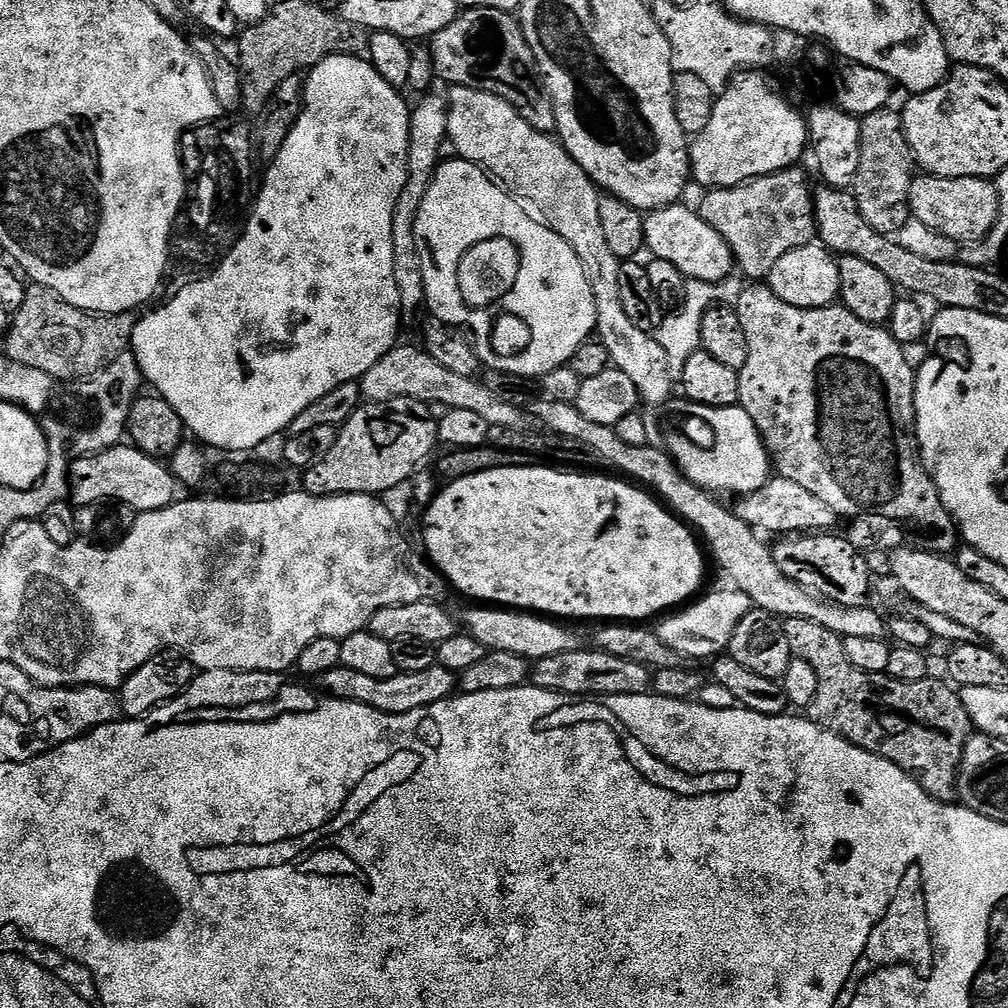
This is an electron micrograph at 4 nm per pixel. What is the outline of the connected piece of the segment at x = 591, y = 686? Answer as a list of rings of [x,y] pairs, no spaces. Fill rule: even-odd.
[[[581,650],[554,654],[554,658],[542,658],[530,668],[530,684],[551,692],[565,692],[573,698],[594,696],[642,696],[652,687],[653,673],[644,664],[618,658],[609,652]]]

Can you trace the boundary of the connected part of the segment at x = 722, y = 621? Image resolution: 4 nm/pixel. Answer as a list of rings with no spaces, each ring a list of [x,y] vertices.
[[[735,590],[712,592],[709,596],[702,596],[695,602],[681,607],[675,614],[665,615],[659,621],[661,624],[655,625],[654,628],[656,636],[662,638],[662,642],[666,642],[666,646],[670,650],[674,650],[686,658],[708,655],[711,657],[713,654],[723,653],[728,647],[738,622],[753,607],[750,597]]]

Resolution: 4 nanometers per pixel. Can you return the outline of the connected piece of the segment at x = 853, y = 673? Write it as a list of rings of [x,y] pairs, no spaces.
[[[790,618],[784,620],[783,625],[793,657],[810,665],[816,675],[816,692],[807,705],[807,719],[835,736],[843,736],[862,750],[885,756],[903,772],[913,776],[934,799],[955,801],[958,796],[958,761],[964,756],[964,743],[974,732],[972,720],[960,701],[959,691],[951,683],[943,684],[935,678],[902,682],[882,672],[858,670],[858,666],[846,658],[843,639],[826,630],[826,626],[818,626],[818,622],[810,622],[806,618]]]

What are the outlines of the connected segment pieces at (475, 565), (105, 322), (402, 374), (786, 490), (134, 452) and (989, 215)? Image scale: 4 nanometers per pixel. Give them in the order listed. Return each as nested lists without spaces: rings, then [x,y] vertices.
[[[532,467],[495,468],[486,470],[482,474],[470,474],[466,478],[445,483],[444,489],[433,498],[432,505],[424,516],[424,548],[428,551],[429,558],[436,563],[437,570],[458,591],[473,596],[476,599],[473,601],[487,602],[492,606],[507,606],[512,610],[531,610],[533,613],[547,614],[552,618],[581,616],[584,620],[600,620],[596,622],[644,622],[647,621],[644,620],[647,616],[659,617],[691,601],[697,595],[696,587],[704,580],[705,553],[697,537],[690,531],[689,525],[677,519],[659,499],[653,498],[635,483],[625,482],[623,479],[620,481],[611,480],[608,476],[579,476],[576,473],[579,471],[576,470],[559,472],[556,468]]]
[[[32,286],[26,294],[26,302],[22,302],[22,306],[11,317],[6,333],[8,341],[5,342],[3,351],[14,362],[22,362],[22,366],[42,370],[57,382],[84,380],[102,371],[123,352],[129,351],[137,319],[135,311],[118,314],[87,312],[78,306],[70,306],[70,302],[63,300],[54,290]]]
[[[397,346],[389,348],[381,360],[374,362],[374,366],[370,366],[370,370],[359,381],[359,385],[363,399],[374,404],[390,402],[394,398],[414,398],[429,406],[441,404],[441,409],[444,410],[471,410],[473,414],[478,414],[478,418],[482,418],[484,423],[492,428],[517,428],[521,434],[527,433],[528,424],[530,425],[529,413],[525,409],[523,412],[518,405],[503,400],[494,389],[479,384],[476,379],[475,375],[463,376],[462,374],[454,374],[454,370],[446,370],[446,366],[442,366],[442,362],[434,362],[432,355],[423,347],[403,348],[403,346]]]
[[[781,475],[769,478],[758,491],[751,492],[749,496],[739,497],[735,502],[736,516],[760,534],[820,534],[825,530],[835,529],[832,527],[838,523],[836,512],[830,510],[827,502],[822,502],[822,498],[798,486],[798,482],[790,482],[790,478]]]
[[[117,446],[91,456],[78,457],[68,472],[70,500],[76,508],[103,505],[103,500],[134,506],[137,513],[162,510],[178,499],[178,481],[159,459],[147,456],[135,446]]]
[[[920,174],[913,179],[908,195],[908,206],[914,220],[925,224],[932,232],[945,236],[948,240],[957,240],[957,245],[976,244],[987,236],[996,225],[1000,213],[1000,199],[995,183],[991,179],[978,178],[942,178]]]

